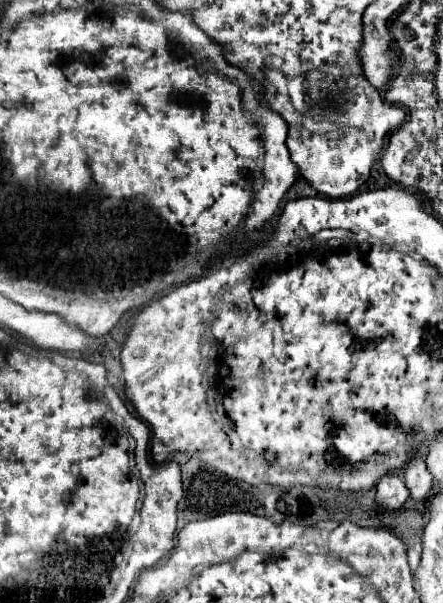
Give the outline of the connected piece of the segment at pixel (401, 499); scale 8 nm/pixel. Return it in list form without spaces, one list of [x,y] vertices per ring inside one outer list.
[[[391,471],[387,475],[381,477],[381,481],[377,483],[377,495],[375,495],[375,501],[379,507],[383,509],[399,509],[409,497],[409,489],[405,485],[405,481],[401,479],[399,473]]]

